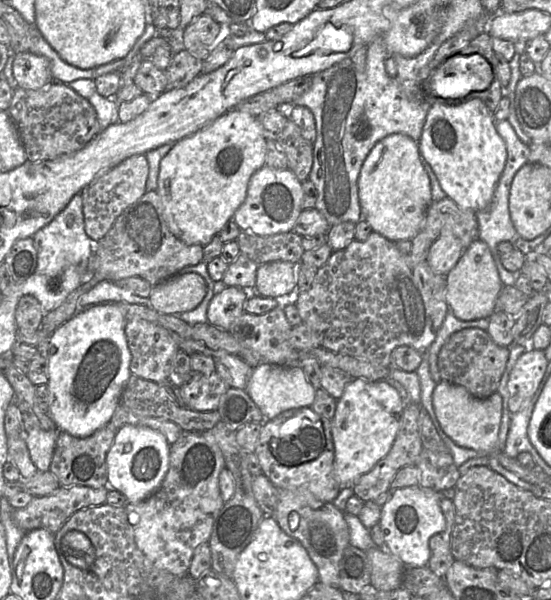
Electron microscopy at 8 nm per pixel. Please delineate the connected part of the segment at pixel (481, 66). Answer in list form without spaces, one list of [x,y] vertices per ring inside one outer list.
[[[455,54],[448,58],[452,65],[448,71],[453,78],[459,79],[459,87],[447,88],[446,76],[437,79],[438,97],[452,102],[465,100],[472,92],[484,91],[490,87],[493,80],[493,69],[490,63],[478,54],[461,56]]]

